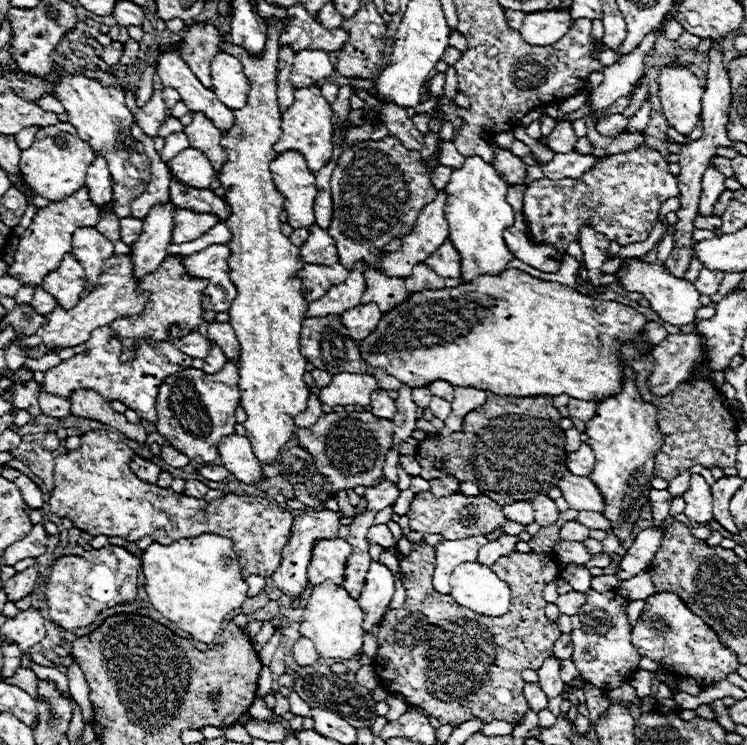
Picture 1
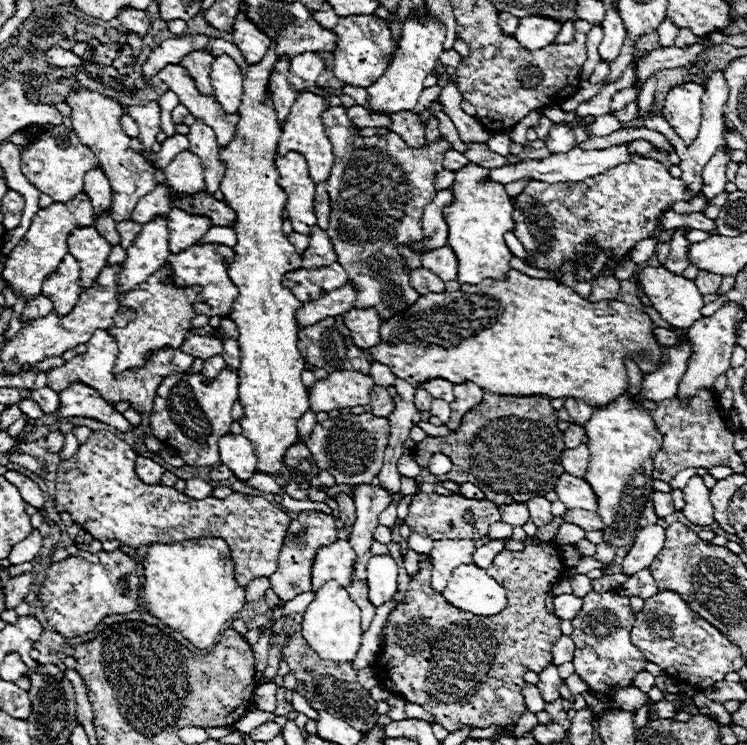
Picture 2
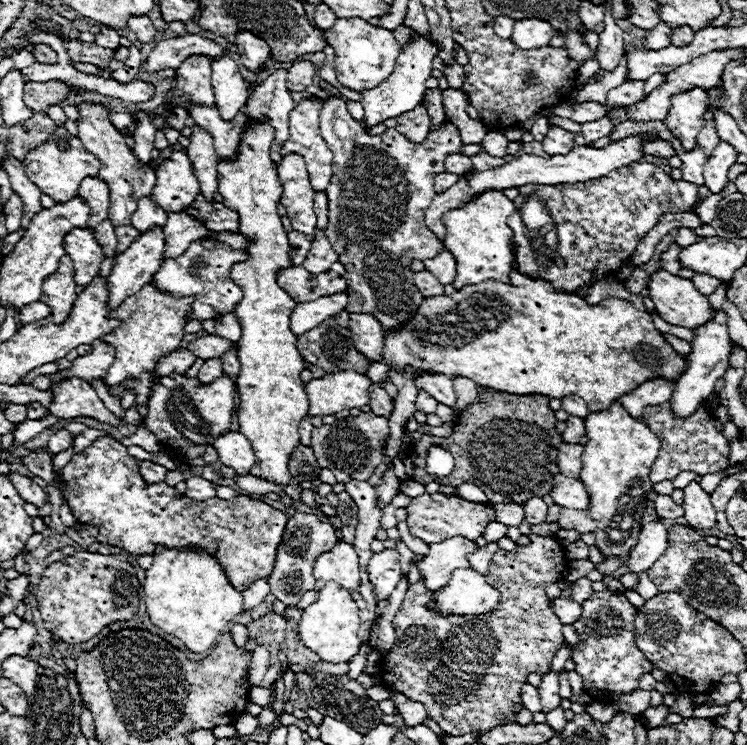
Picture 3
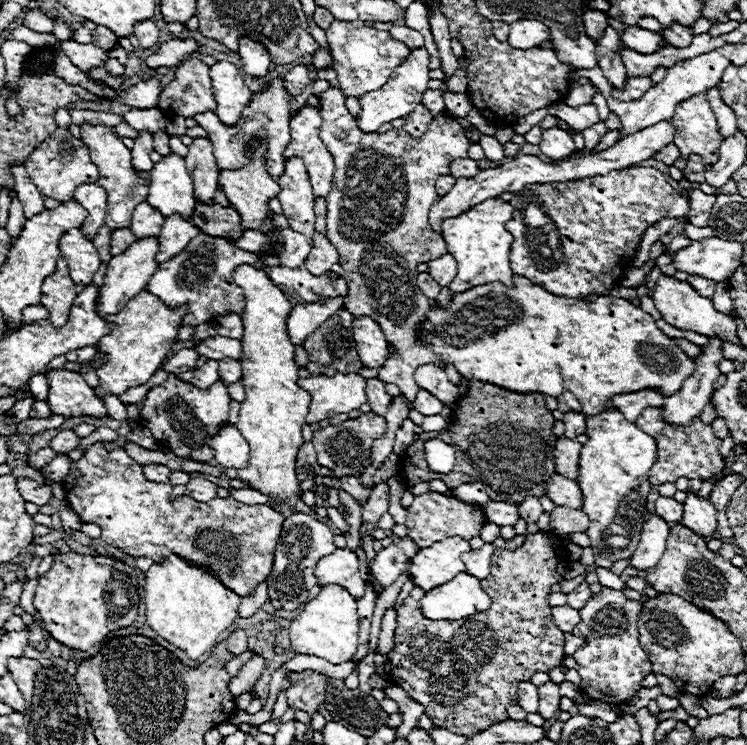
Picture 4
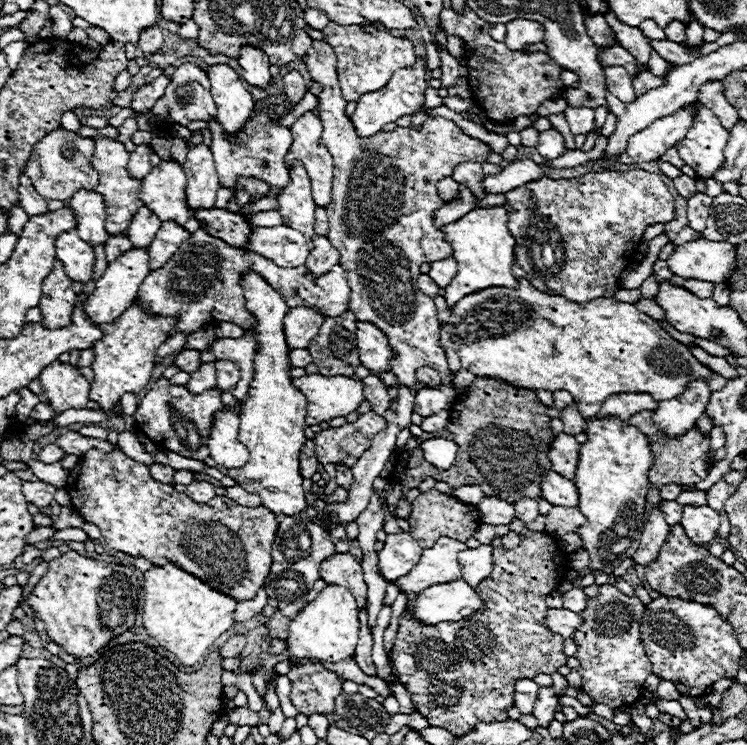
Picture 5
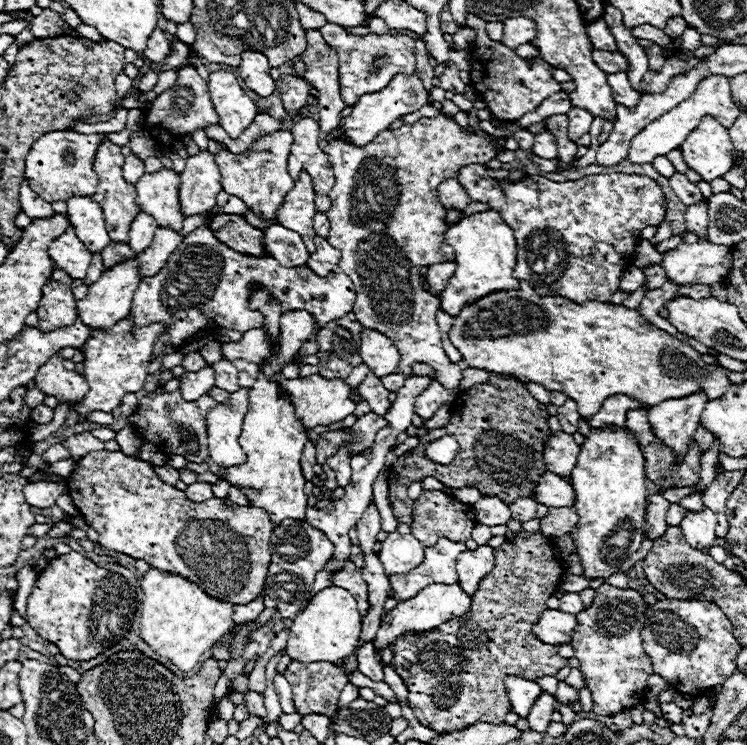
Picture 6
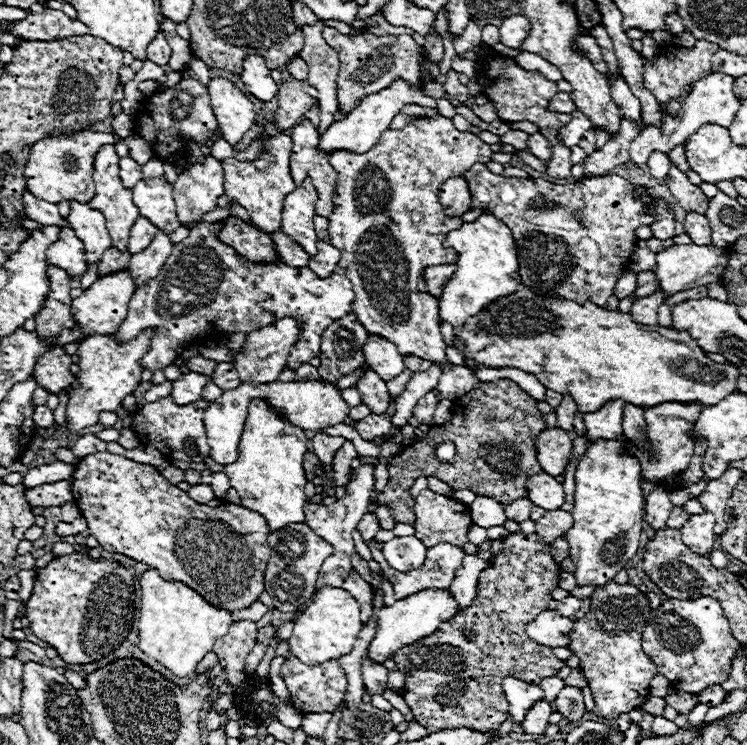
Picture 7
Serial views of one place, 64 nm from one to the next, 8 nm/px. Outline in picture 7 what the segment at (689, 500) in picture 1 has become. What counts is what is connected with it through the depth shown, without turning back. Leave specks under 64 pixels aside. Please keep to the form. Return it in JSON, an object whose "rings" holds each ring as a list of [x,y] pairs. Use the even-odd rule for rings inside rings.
{"rings":[[[704,512],[698,516],[690,516],[688,522],[680,528],[682,530],[682,542],[692,548],[692,552],[700,556],[708,556],[712,552],[712,544],[716,542],[714,528],[714,516]]]}

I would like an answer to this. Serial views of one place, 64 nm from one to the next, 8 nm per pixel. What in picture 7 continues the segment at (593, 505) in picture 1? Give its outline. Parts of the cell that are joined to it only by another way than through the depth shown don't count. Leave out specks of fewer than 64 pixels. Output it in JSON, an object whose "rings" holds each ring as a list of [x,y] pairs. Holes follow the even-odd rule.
{"rings":[[[534,474],[526,482],[528,500],[544,510],[558,510],[564,504],[564,488],[550,474]]]}

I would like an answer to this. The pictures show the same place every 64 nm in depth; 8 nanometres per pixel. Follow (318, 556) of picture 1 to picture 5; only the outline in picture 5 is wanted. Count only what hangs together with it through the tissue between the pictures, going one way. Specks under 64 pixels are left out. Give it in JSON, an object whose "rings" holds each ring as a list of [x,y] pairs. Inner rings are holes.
{"rings":[[[332,554],[322,566],[320,576],[328,584],[340,584],[352,592],[358,608],[366,606],[366,582],[362,578],[362,566],[352,554]]]}

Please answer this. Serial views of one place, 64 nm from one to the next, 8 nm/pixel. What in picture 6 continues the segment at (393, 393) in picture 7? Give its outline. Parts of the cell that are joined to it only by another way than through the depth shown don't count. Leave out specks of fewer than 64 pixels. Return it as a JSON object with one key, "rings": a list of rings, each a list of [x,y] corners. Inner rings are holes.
{"rings":[[[390,374],[382,377],[381,380],[387,390],[390,392],[398,392],[404,386],[406,376],[402,376],[402,374]]]}

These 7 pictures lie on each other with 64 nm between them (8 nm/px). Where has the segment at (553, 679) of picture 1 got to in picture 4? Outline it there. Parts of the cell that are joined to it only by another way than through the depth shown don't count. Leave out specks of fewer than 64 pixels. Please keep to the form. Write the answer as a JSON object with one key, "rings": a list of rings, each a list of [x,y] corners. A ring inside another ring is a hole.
{"rings":[[[548,682],[544,686],[540,686],[538,690],[538,714],[544,718],[544,720],[550,720],[554,718],[554,714],[558,712],[558,704],[560,704],[560,694],[558,694],[558,686],[554,682]]]}

